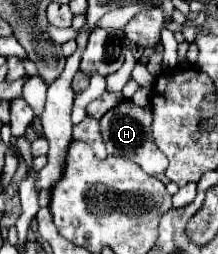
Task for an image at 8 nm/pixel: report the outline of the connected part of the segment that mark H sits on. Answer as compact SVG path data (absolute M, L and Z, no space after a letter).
M122 101L120 105L104 113L104 117L100 119L100 133L108 155L128 157L130 161L136 161L148 175L160 175L166 171L168 159L164 157L164 153L160 153L160 149L156 149L156 143L152 141L152 135L148 133L150 123L152 123L152 113L144 111L142 107L136 107L130 101Z

